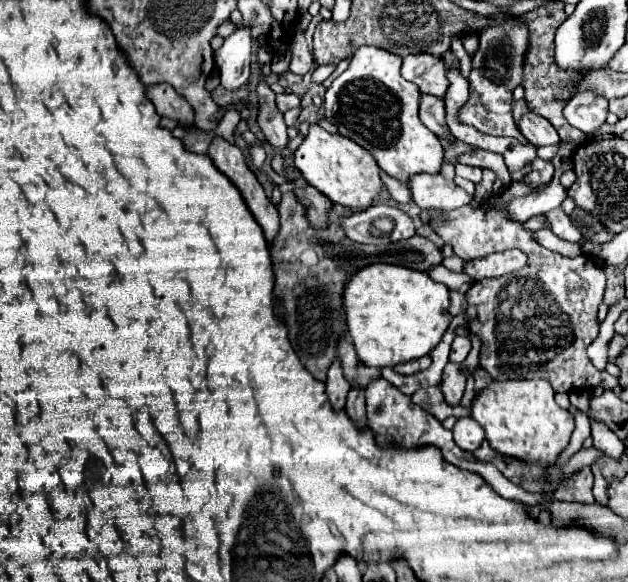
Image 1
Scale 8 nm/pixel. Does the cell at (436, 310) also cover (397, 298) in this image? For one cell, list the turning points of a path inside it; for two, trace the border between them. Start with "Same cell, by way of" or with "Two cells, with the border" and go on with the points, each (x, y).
Same cell, by way of (417, 307)

